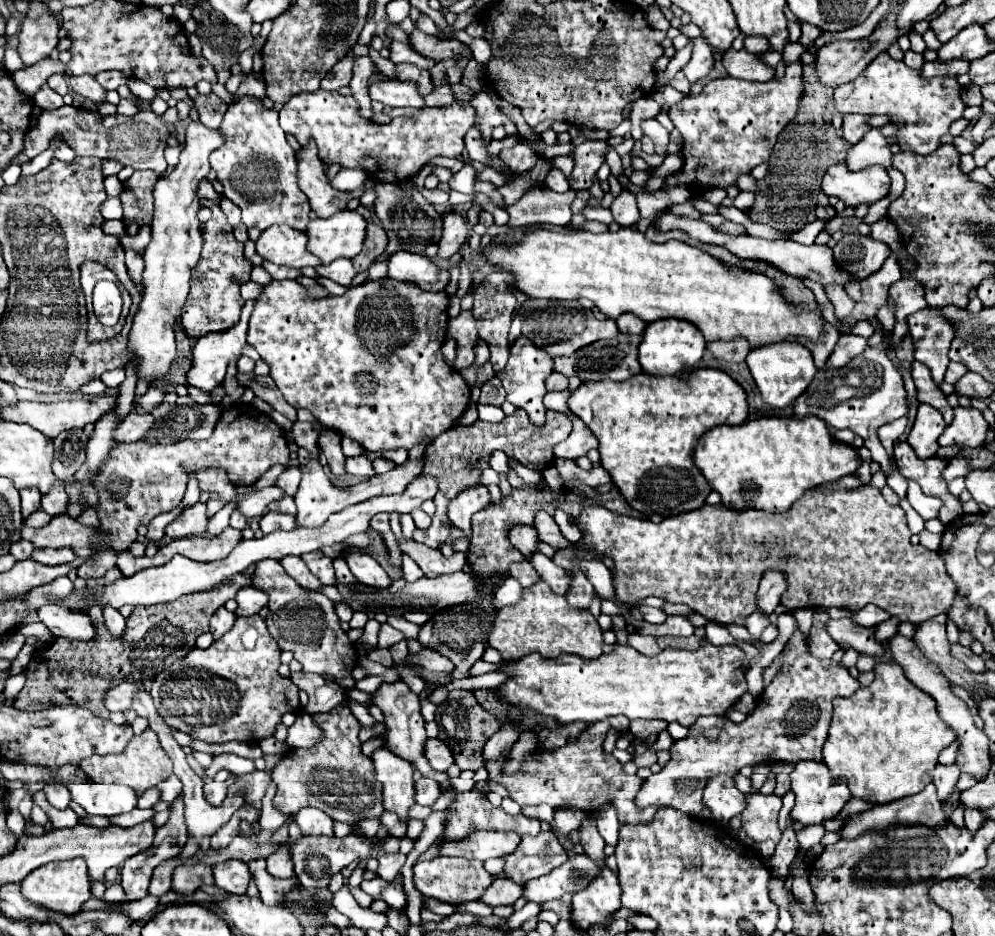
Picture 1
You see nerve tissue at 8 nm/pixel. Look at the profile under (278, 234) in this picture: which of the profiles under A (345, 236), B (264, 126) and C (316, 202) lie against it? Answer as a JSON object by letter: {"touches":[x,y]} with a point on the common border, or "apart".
{"A":{"touches":[309,250]},"B":{"touches":[281,223]},"C":"apart"}

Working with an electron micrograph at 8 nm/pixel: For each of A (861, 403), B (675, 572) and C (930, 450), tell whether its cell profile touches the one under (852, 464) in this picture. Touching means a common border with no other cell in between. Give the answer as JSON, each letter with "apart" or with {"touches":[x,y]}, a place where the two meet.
{"A":{"touches":[815,416]},"B":{"touches":[767,510]},"C":"apart"}

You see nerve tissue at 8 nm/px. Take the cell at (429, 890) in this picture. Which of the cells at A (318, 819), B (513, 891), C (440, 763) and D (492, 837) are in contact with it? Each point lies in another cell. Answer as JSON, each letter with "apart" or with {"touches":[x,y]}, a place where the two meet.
{"A":"apart","B":{"touches":[485,889]},"C":"apart","D":{"touches":[462,857]}}

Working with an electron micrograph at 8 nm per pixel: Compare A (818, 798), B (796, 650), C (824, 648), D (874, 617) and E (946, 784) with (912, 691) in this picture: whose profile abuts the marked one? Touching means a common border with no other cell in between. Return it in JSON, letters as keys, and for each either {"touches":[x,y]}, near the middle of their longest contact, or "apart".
{"A":{"touches":[837,779]},"B":{"touches":[832,716]},"C":"apart","D":"apart","E":{"touches":[931,771]}}

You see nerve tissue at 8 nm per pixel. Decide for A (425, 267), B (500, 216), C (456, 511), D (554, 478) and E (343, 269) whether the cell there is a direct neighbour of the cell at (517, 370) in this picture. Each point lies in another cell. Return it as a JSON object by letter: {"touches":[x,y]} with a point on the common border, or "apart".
{"A":"apart","B":"apart","C":"apart","D":"apart","E":"apart"}

